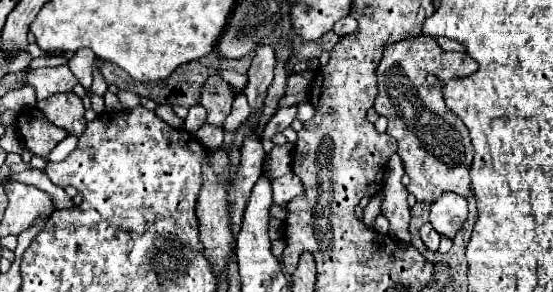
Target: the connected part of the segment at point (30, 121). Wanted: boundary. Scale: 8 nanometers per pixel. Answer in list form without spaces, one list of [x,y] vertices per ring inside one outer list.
[[[36,107],[34,109],[24,109],[18,113],[18,121],[16,121],[16,127],[26,143],[26,147],[42,157],[42,159],[48,159],[50,151],[62,141],[68,137],[68,133],[64,129],[58,129],[54,127],[52,123],[48,123],[48,119],[44,119],[42,111],[38,111]]]

